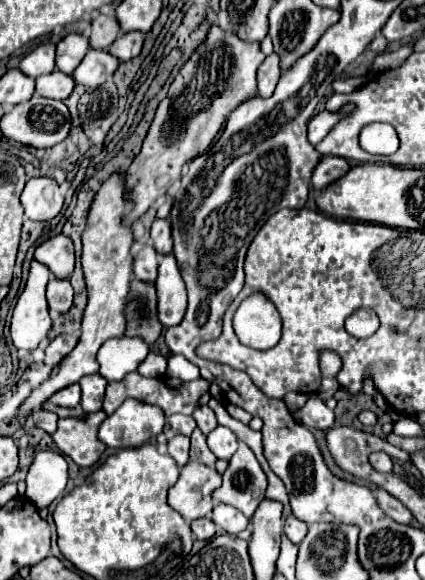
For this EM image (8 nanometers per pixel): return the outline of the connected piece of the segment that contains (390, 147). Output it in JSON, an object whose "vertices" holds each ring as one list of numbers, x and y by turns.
{"vertices":[[370,123,360,133,360,145,374,155,390,155,398,151,398,135,392,125]]}

